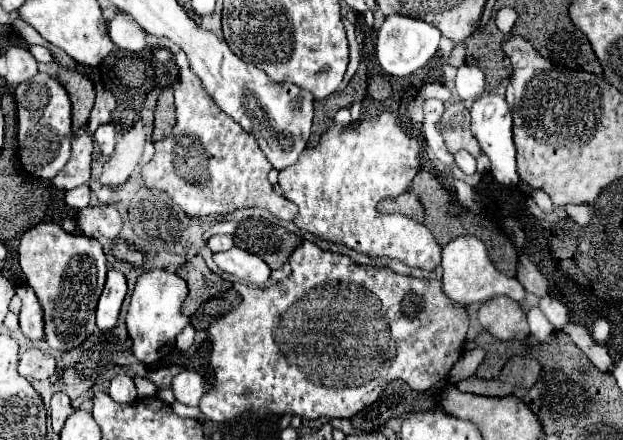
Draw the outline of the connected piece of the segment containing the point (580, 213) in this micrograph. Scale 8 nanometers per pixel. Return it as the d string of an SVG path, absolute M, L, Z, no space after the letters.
M566 205L564 211L574 223L586 227L586 225L592 223L594 215L598 213L598 207L596 205Z

